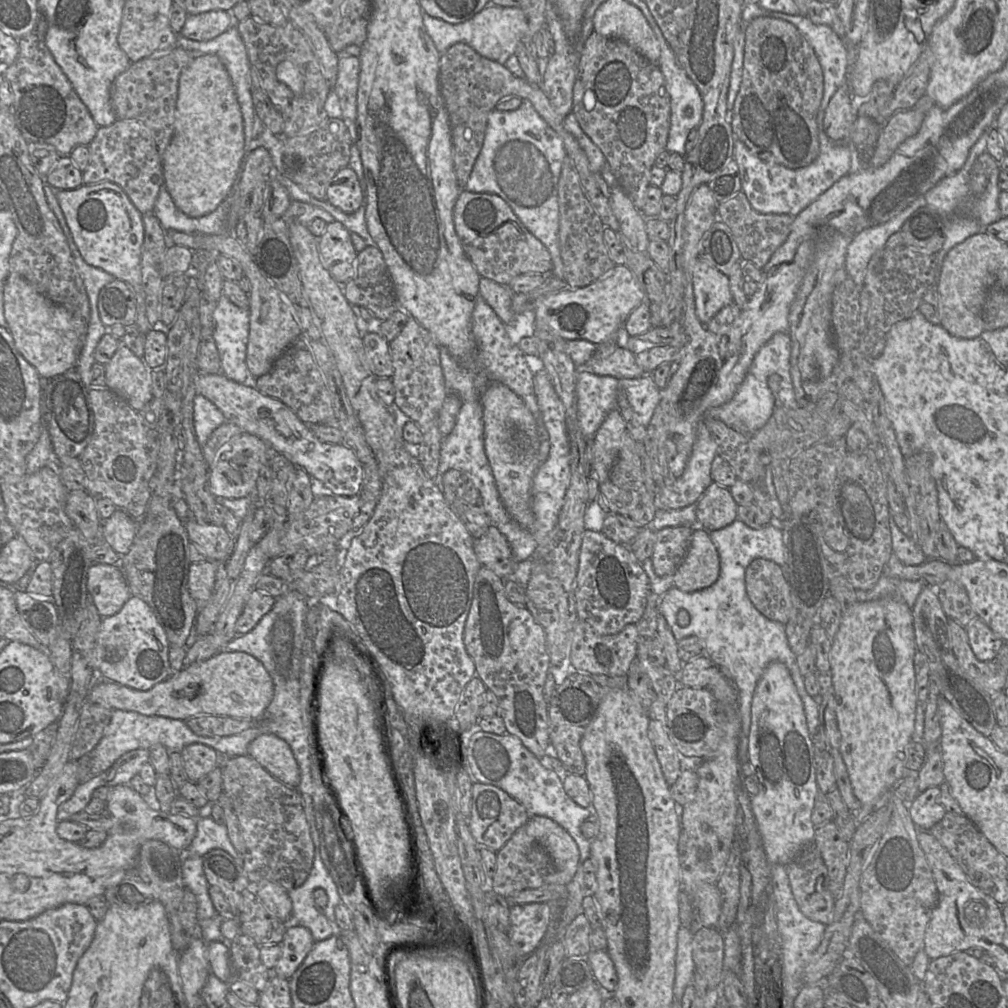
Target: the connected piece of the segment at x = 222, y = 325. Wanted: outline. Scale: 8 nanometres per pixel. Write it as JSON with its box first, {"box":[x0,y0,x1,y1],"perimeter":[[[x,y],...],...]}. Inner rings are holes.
{"box":[213,294,255,384],"perimeter":[[[222,294],[217,301],[213,317],[213,339],[220,355],[222,373],[235,382],[253,384],[255,378],[246,362],[249,309],[236,306]]]}

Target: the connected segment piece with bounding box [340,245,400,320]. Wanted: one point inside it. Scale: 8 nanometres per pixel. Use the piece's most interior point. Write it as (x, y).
(371, 287)

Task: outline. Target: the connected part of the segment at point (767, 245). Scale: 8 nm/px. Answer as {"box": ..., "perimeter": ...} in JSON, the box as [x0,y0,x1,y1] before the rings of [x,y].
{"box":[717,192,794,268],"perimeter":[[[743,192],[717,206],[718,217],[732,231],[743,260],[763,268],[773,253],[787,240],[794,216],[761,214],[754,210]]]}

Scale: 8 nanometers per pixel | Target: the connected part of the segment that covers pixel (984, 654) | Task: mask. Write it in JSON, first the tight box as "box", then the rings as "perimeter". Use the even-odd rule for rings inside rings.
{"box":[966,619,1006,662],"perimeter":[[[980,619],[968,624],[966,632],[973,653],[982,662],[993,661],[1006,643]]]}

